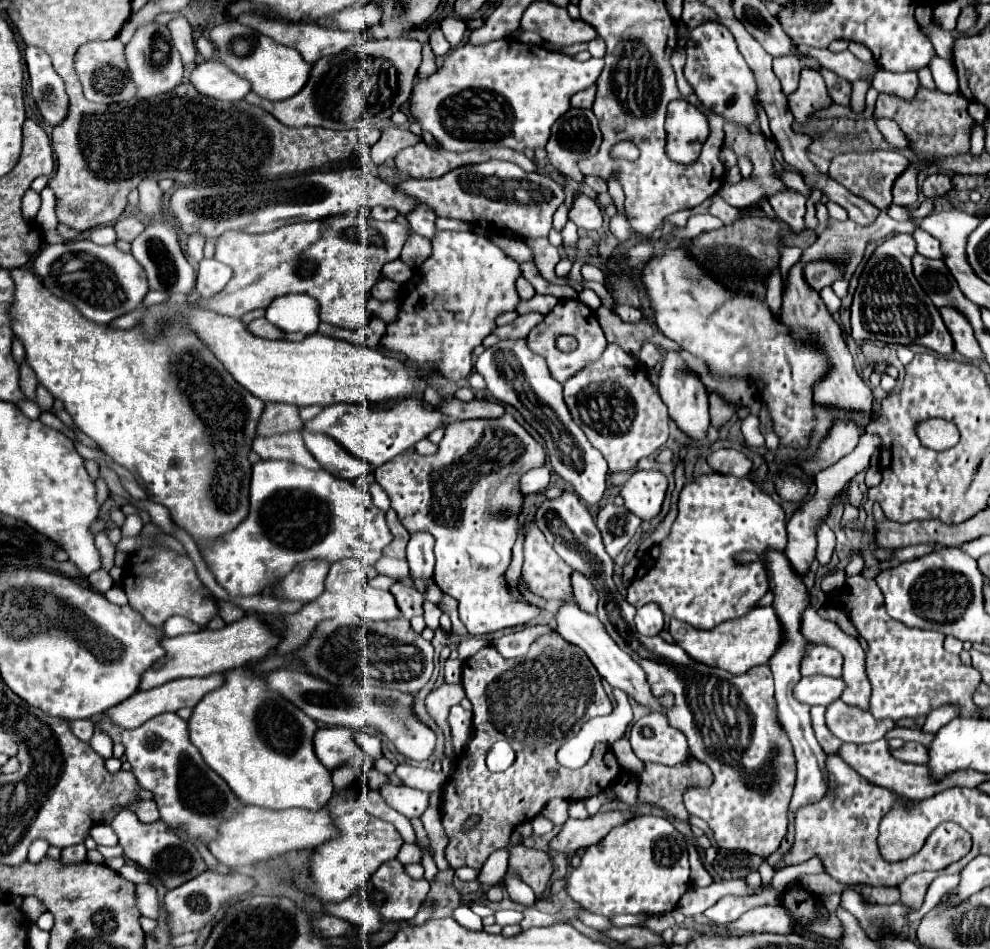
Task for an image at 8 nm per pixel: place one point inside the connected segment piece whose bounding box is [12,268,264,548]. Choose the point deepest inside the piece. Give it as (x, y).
(168, 411)

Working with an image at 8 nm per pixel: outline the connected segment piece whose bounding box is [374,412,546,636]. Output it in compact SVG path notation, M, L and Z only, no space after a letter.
M506 412L498 416L498 420L454 420L446 426L446 434L436 454L420 456L416 450L402 452L402 456L396 456L390 464L382 464L382 468L374 470L376 482L390 496L392 508L398 512L404 528L408 532L428 530L436 538L434 582L442 592L458 600L460 620L474 636L526 624L540 612L538 606L514 602L510 598L504 572L512 558L512 546L518 538L518 518L526 500L518 482L526 470L544 464L544 448Z

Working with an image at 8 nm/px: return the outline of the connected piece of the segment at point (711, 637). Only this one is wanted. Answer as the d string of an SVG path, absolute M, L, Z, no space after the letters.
M770 606L754 608L746 616L742 616L742 620L726 620L712 630L698 630L682 620L672 620L668 630L674 638L674 644L678 644L692 660L698 660L700 664L710 664L714 668L722 668L730 674L742 674L758 664L766 664L778 648L782 636L780 622Z

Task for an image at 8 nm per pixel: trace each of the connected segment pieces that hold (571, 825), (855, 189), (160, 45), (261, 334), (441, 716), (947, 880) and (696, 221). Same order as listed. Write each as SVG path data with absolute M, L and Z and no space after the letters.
M600 812L586 820L568 818L558 836L550 840L550 848L564 854L576 854L592 844L598 844L614 826L626 822L634 814L630 812Z
M876 148L876 150L864 150L864 152L844 152L844 154L838 154L832 158L830 178L834 178L844 188L848 188L852 194L856 194L872 204L878 204L878 208L884 210L888 204L892 204L890 188L906 166L908 166L908 158L896 150Z
M148 22L138 26L132 40L126 44L126 60L130 76L138 88L138 98L152 98L162 92L170 92L182 82L182 60L178 50L172 46L170 30L164 24Z
M258 318L258 320L250 322L248 330L258 338L268 338L268 340L282 340L284 338L284 332L280 328L276 328L274 324L270 324L266 318Z
M444 684L444 686L436 688L434 692L430 692L428 698L426 698L426 708L428 708L430 716L440 724L440 728L442 728L444 734L446 734L446 758L454 758L452 740L450 740L450 728L448 728L448 724L446 724L448 710L450 710L450 706L454 706L454 704L460 704L464 696L466 696L466 694L464 694L462 684Z
M954 874L954 876L938 876L938 878L930 884L930 888L928 888L928 892L926 892L926 898L924 898L924 904L922 904L922 908L918 910L918 914L920 914L920 916L928 914L928 912L940 902L940 898L942 898L950 888L954 888L954 886L958 884L958 880L960 880L960 874Z
M698 214L698 216L690 216L686 222L686 228L682 228L678 232L680 238L694 238L700 236L702 232L710 232L722 226L722 220L712 216L712 214Z

